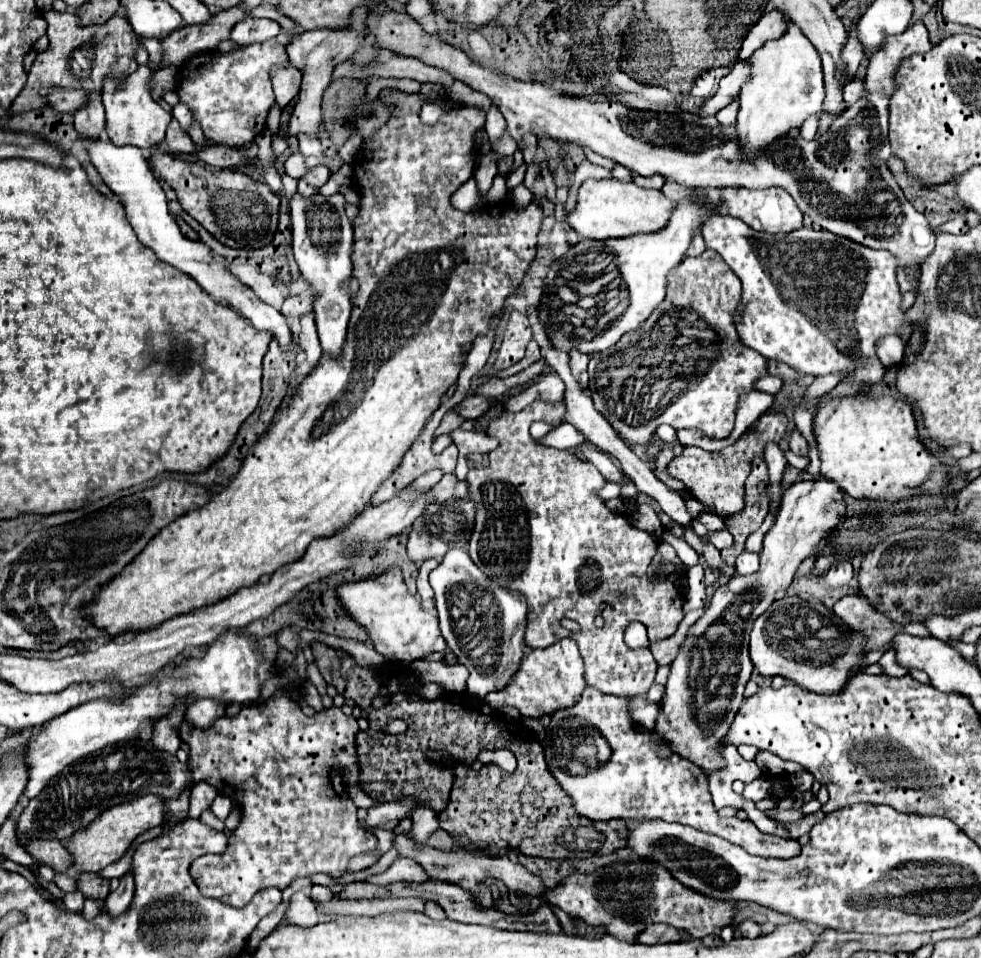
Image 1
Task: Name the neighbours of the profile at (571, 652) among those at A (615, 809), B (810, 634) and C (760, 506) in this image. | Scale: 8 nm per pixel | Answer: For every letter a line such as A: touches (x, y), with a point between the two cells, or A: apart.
A: touches (571, 705)
B: apart
C: apart

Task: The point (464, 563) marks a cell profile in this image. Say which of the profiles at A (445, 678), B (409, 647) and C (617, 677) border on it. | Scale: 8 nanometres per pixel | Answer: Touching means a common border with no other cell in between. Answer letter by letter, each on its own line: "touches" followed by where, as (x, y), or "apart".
A: touches (469, 674)
B: touches (441, 632)
C: touches (505, 588)

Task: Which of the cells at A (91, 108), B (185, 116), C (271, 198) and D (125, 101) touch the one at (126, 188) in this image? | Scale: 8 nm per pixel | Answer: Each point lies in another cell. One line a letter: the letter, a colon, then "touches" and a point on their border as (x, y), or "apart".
A: touches (93, 137)
B: apart
C: touches (149, 165)
D: touches (124, 144)

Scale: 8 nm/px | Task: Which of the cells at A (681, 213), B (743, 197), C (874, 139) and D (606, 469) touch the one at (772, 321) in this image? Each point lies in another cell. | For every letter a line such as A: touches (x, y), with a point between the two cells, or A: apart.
A: touches (708, 219)
B: touches (754, 228)
C: touches (872, 248)
D: apart

